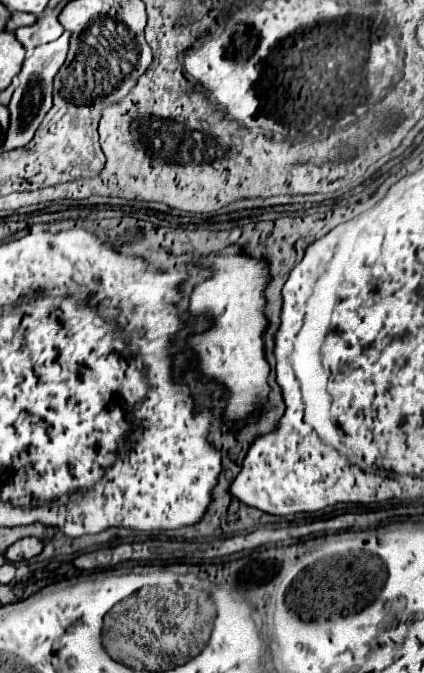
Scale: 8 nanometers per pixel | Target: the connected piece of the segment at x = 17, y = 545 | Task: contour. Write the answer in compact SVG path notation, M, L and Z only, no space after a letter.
M25 537L25 539L19 539L15 541L9 549L7 549L7 559L11 563L15 561L21 561L21 559L31 559L35 555L39 555L43 551L43 541L37 539L37 537Z

